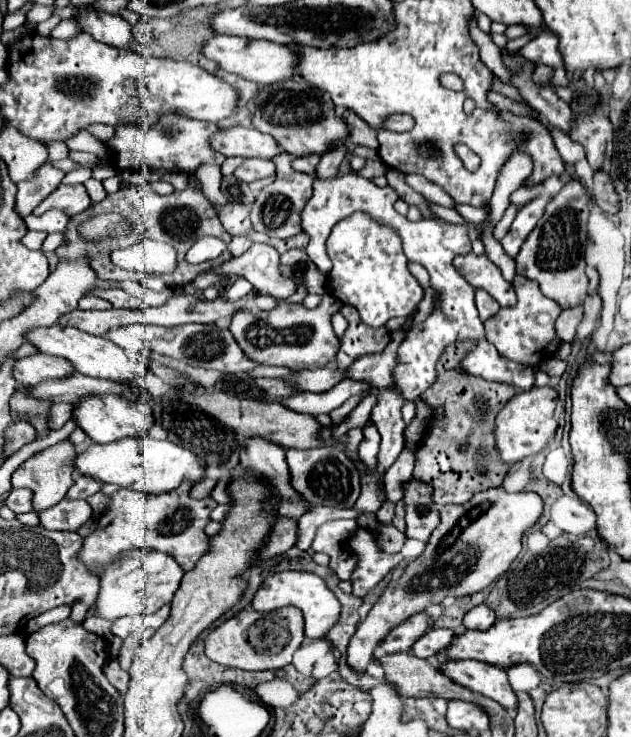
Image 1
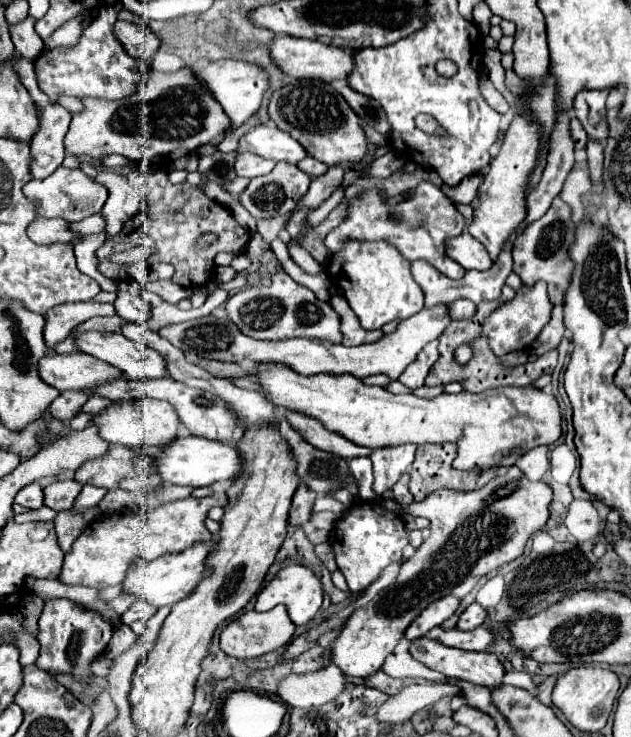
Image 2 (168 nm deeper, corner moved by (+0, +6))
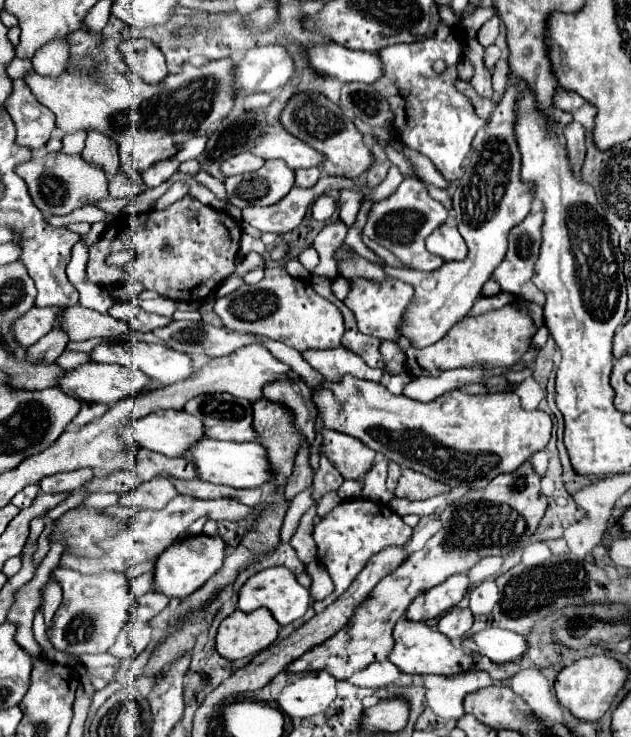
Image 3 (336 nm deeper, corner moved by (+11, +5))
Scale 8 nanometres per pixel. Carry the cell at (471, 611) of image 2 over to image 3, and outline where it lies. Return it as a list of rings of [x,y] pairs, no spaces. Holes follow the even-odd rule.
[[[454,608],[448,614],[444,614],[438,622],[438,630],[446,634],[452,642],[464,638],[470,628],[472,628],[472,612],[468,608]]]

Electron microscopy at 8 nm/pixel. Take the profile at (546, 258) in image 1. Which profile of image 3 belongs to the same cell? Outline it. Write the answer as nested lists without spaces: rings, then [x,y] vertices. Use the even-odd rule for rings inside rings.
[[[542,212],[530,214],[524,218],[524,222],[516,224],[510,234],[508,234],[508,250],[504,260],[500,262],[500,266],[492,272],[492,280],[500,284],[500,288],[504,292],[510,292],[512,296],[522,296],[524,300],[536,302],[540,306],[544,306],[544,292],[538,290],[532,284],[532,272],[534,272],[534,264],[538,260],[540,254],[540,224],[542,224]]]

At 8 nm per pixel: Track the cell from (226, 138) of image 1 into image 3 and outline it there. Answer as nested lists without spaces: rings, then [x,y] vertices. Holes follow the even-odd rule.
[[[270,130],[268,136],[260,138],[260,144],[252,148],[252,152],[264,160],[284,160],[288,168],[300,170],[300,168],[312,168],[324,162],[324,156],[316,152],[312,146],[304,144],[300,138],[292,136],[284,130]]]

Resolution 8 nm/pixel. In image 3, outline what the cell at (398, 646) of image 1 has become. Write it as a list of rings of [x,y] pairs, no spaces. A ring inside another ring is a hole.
[[[454,574],[446,578],[446,582],[416,596],[406,610],[406,616],[416,622],[442,616],[464,598],[468,588],[470,588],[468,574]]]

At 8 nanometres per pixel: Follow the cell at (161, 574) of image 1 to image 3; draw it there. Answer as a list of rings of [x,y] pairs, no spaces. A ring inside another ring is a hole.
[[[190,536],[168,546],[168,550],[158,558],[154,568],[156,590],[164,592],[168,598],[186,598],[204,586],[220,568],[226,556],[226,542],[220,536]]]

